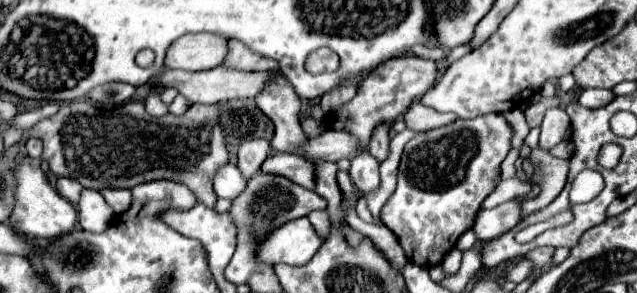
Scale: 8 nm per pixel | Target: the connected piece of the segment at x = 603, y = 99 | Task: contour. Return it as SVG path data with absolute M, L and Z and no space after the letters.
M582 90L576 100L584 108L602 108L614 100L614 92L612 90Z

